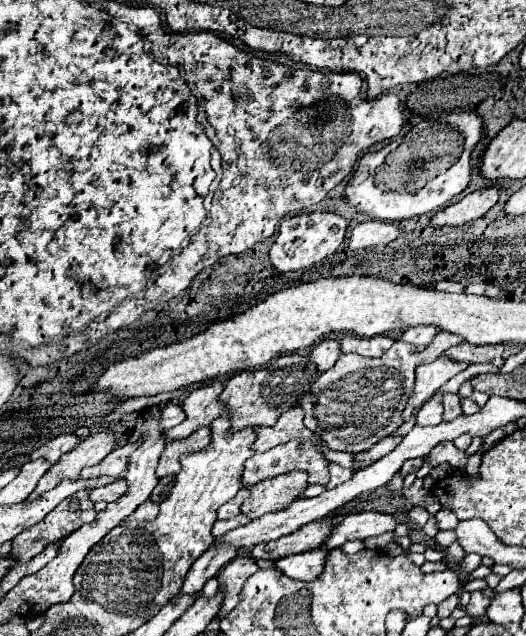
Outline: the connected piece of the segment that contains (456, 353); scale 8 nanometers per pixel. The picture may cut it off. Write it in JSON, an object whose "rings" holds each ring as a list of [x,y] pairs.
{"rings":[[[463,341],[457,347],[451,347],[445,351],[447,357],[455,359],[455,361],[463,361],[463,363],[493,363],[497,367],[503,365],[503,353],[505,345],[471,345],[467,341]]]}

